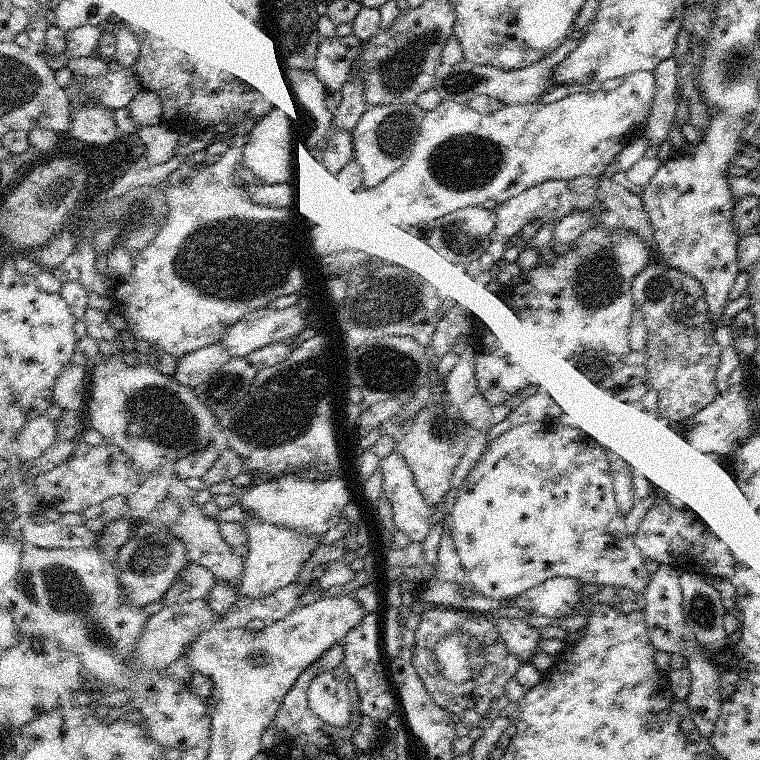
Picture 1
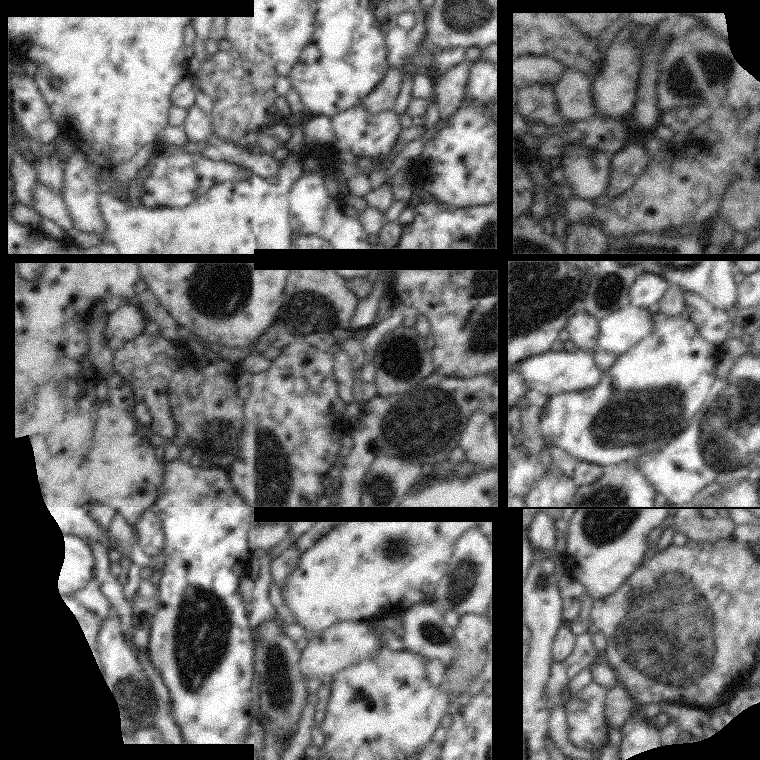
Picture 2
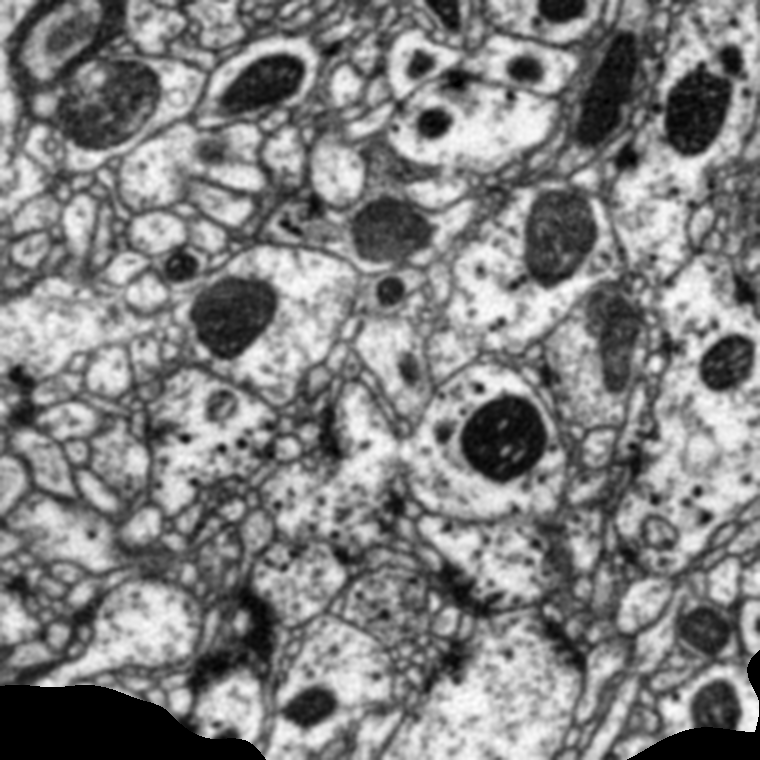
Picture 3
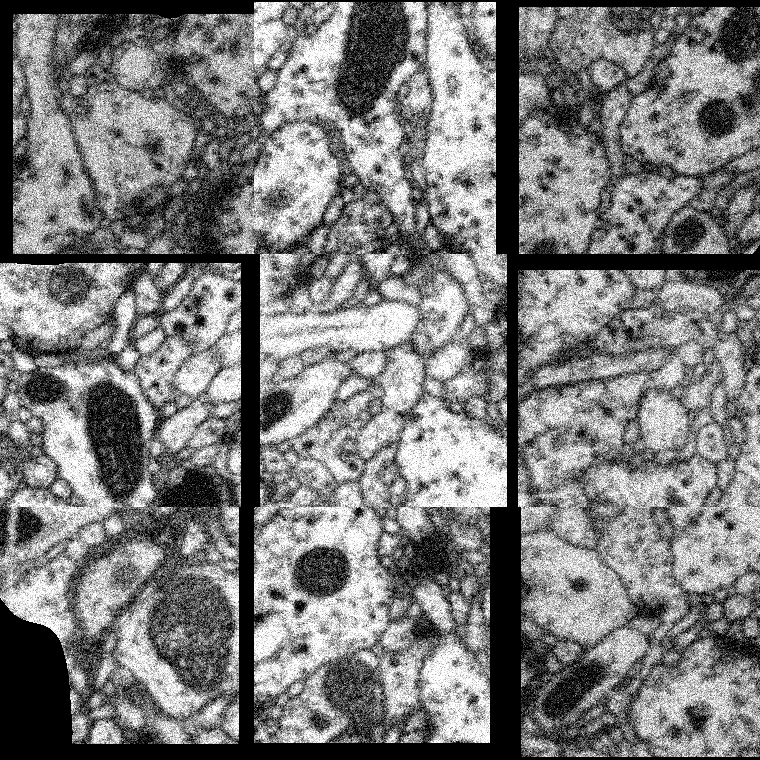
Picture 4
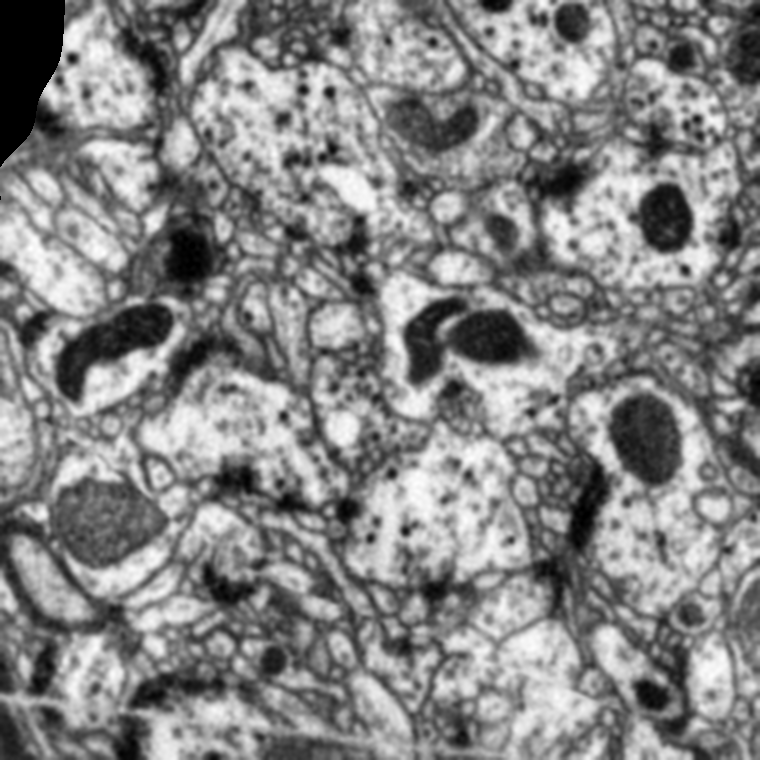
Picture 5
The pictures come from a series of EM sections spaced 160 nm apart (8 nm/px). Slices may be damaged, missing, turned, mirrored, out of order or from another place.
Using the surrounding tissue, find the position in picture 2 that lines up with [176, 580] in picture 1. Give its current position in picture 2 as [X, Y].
[571, 99]

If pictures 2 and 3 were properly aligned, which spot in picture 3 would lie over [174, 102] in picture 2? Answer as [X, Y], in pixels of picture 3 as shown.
[463, 628]

